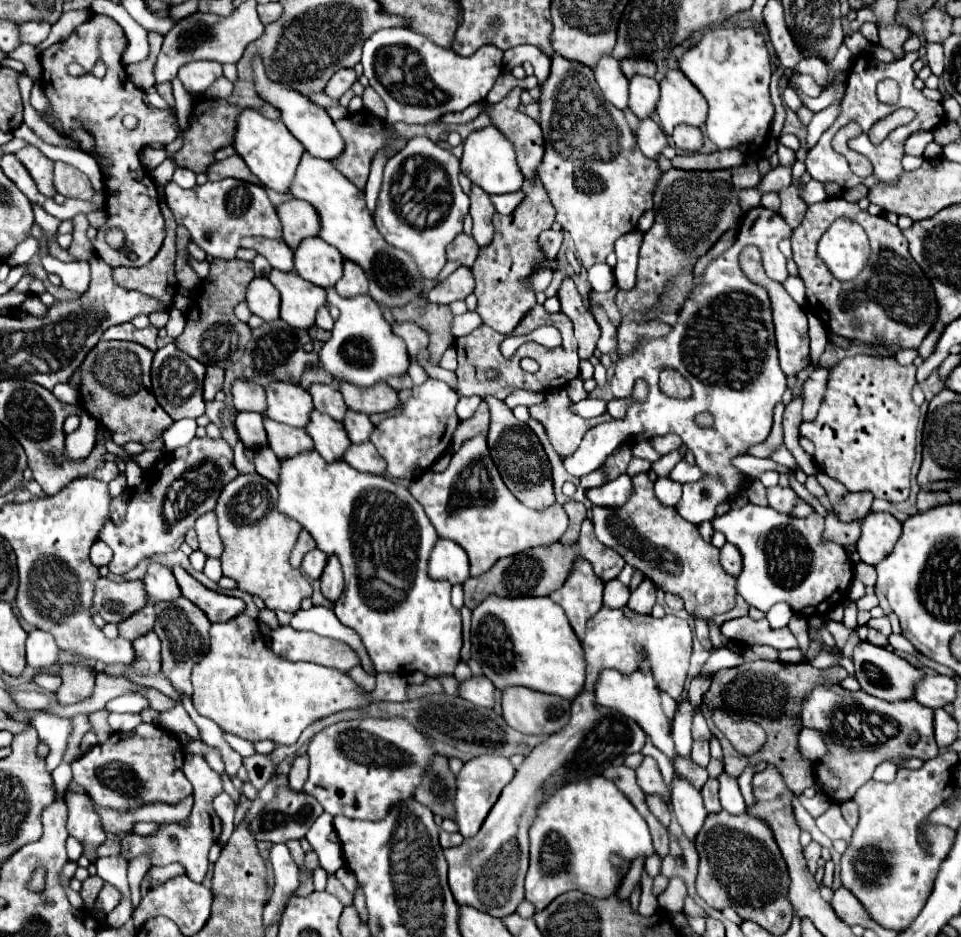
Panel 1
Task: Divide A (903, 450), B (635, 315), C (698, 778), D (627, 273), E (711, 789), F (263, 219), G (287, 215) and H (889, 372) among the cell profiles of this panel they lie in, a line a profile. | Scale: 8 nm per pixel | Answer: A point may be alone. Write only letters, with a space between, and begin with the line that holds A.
A H
B
C
D
E
F
G

